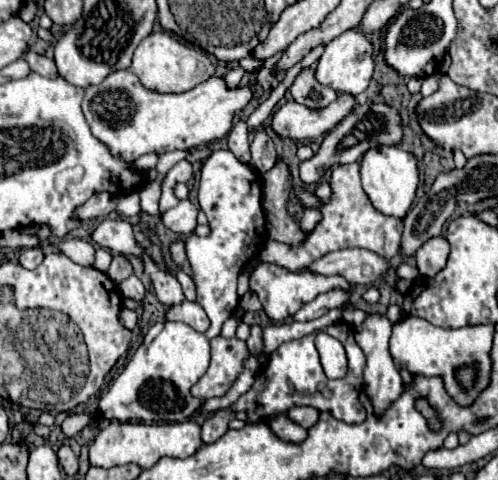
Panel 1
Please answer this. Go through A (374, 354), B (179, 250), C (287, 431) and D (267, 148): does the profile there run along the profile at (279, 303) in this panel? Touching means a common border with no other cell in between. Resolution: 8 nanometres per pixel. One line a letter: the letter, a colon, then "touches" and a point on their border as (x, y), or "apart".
A: apart
B: apart
C: apart
D: apart

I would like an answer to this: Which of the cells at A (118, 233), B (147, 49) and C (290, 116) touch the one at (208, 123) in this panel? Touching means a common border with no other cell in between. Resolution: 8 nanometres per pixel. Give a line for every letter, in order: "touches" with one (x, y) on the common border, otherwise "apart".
A: apart
B: touches (166, 93)
C: apart

